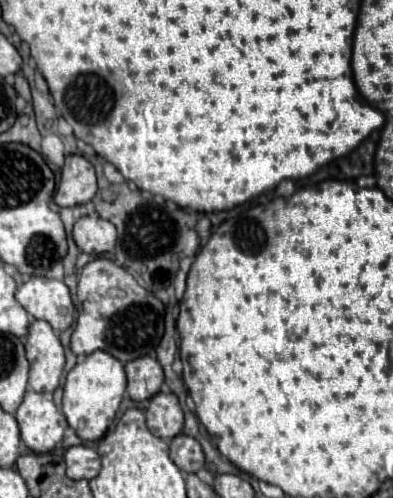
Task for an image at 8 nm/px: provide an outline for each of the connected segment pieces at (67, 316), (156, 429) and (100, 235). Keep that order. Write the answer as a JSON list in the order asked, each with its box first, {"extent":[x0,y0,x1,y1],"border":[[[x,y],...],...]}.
[{"extent":[16,276,74,332],"border":[[[32,276],[18,288],[16,300],[34,318],[46,320],[56,332],[64,332],[74,322],[74,304],[70,290],[62,280]]]},{"extent":[146,392,184,440],"border":[[[158,392],[152,396],[146,408],[146,424],[150,432],[162,440],[180,434],[184,426],[184,414],[178,398],[172,392]]]},{"extent":[72,216,116,256],"border":[[[82,216],[72,230],[78,248],[90,256],[102,256],[116,246],[116,226],[102,218]]]}]

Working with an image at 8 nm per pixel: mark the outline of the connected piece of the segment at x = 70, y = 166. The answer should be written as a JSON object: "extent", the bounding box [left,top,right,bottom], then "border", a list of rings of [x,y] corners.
{"extent":[54,154,98,208],"border":[[[80,154],[66,156],[66,162],[62,166],[62,178],[54,194],[54,202],[60,208],[86,204],[92,200],[96,190],[98,184],[96,184],[94,166]]]}

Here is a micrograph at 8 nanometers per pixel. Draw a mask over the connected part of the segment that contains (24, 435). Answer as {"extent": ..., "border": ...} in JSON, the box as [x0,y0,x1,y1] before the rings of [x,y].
{"extent":[16,390,68,454],"border":[[[34,390],[26,392],[20,408],[16,410],[16,420],[22,442],[36,454],[52,452],[68,426],[52,398]]]}

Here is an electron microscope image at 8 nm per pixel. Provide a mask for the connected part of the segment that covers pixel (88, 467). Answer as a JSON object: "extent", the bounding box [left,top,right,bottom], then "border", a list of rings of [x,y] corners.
{"extent":[64,446,100,480],"border":[[[72,446],[64,454],[66,476],[72,480],[92,480],[100,472],[100,456],[90,446]]]}

